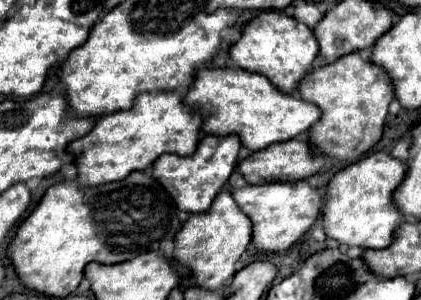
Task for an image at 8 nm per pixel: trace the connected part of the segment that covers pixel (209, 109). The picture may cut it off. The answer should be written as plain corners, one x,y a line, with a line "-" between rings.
201,68
185,96
185,104
199,110
203,116
205,134
239,134
241,144
251,152
259,152
271,144
303,136
321,118
321,110
315,104
301,100
297,94
283,94
269,82
269,78
241,68

